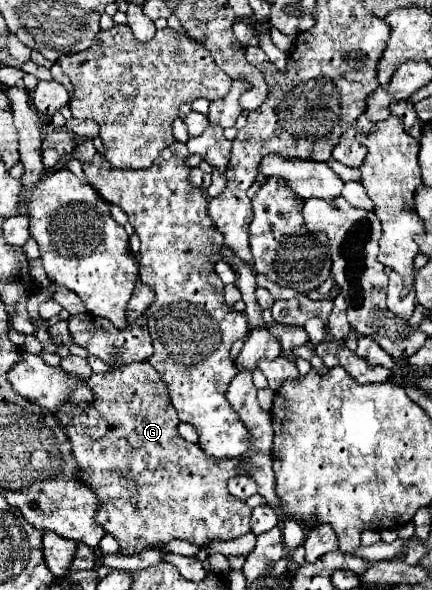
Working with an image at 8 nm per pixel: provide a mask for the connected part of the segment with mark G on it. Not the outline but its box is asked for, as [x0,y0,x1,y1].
[56,361,250,555]

